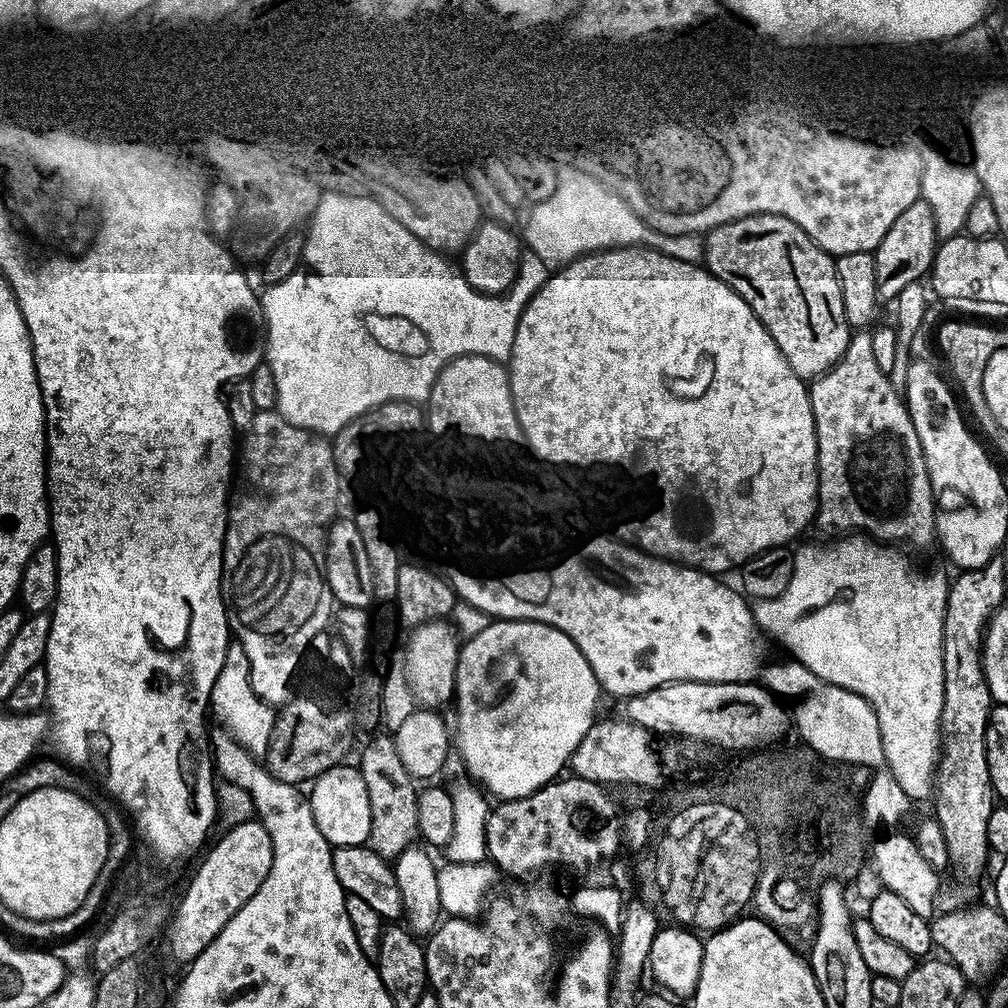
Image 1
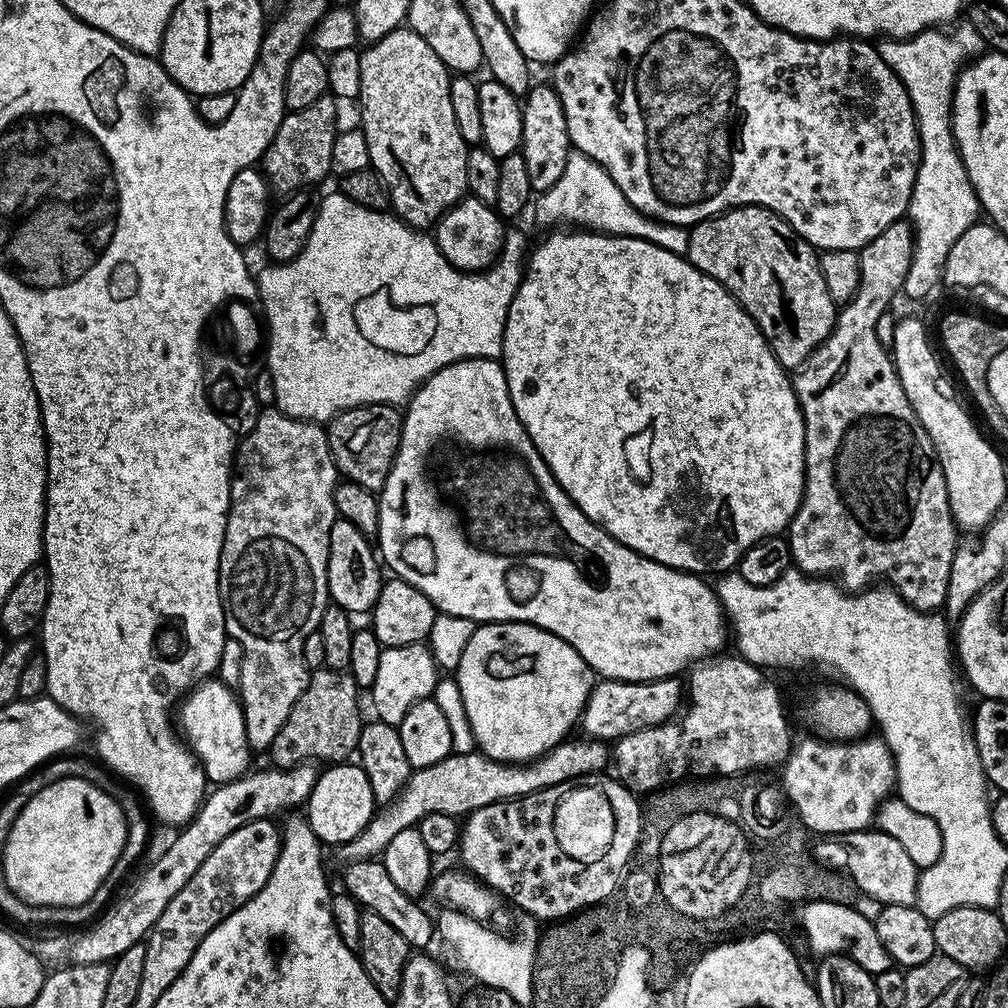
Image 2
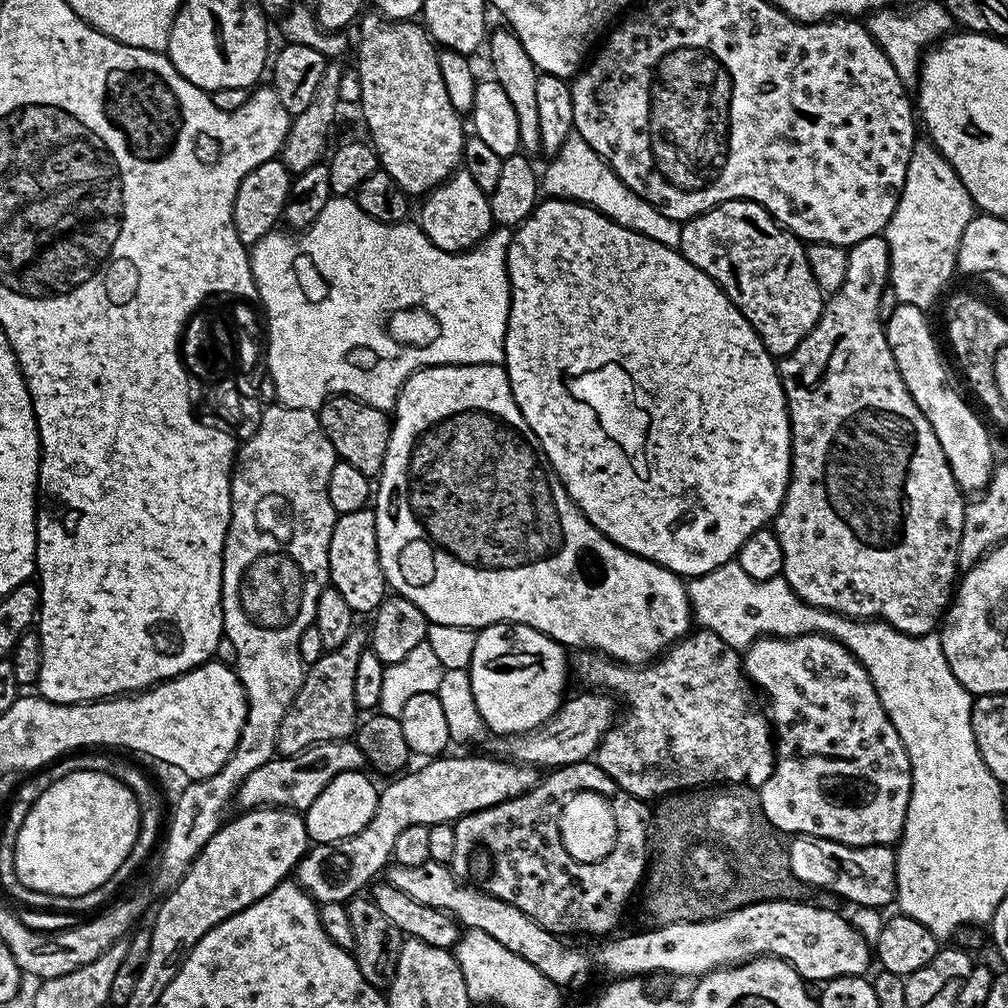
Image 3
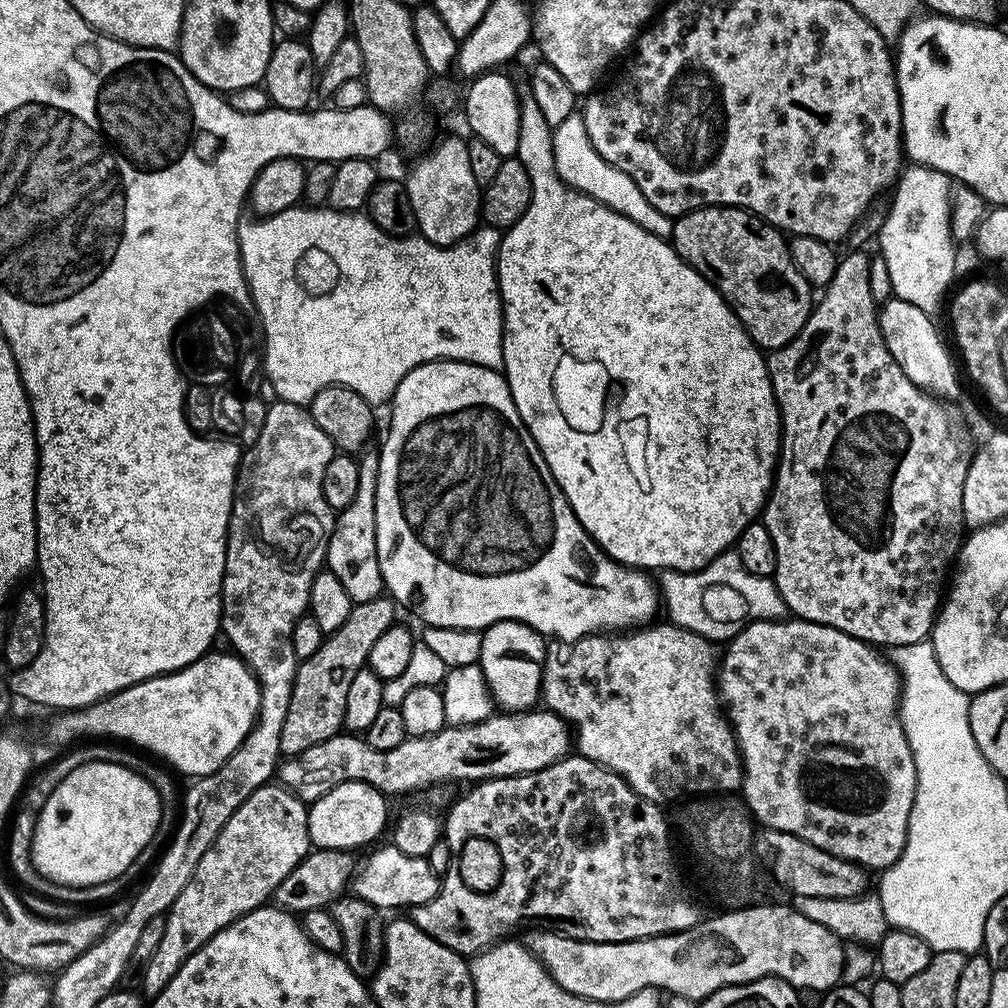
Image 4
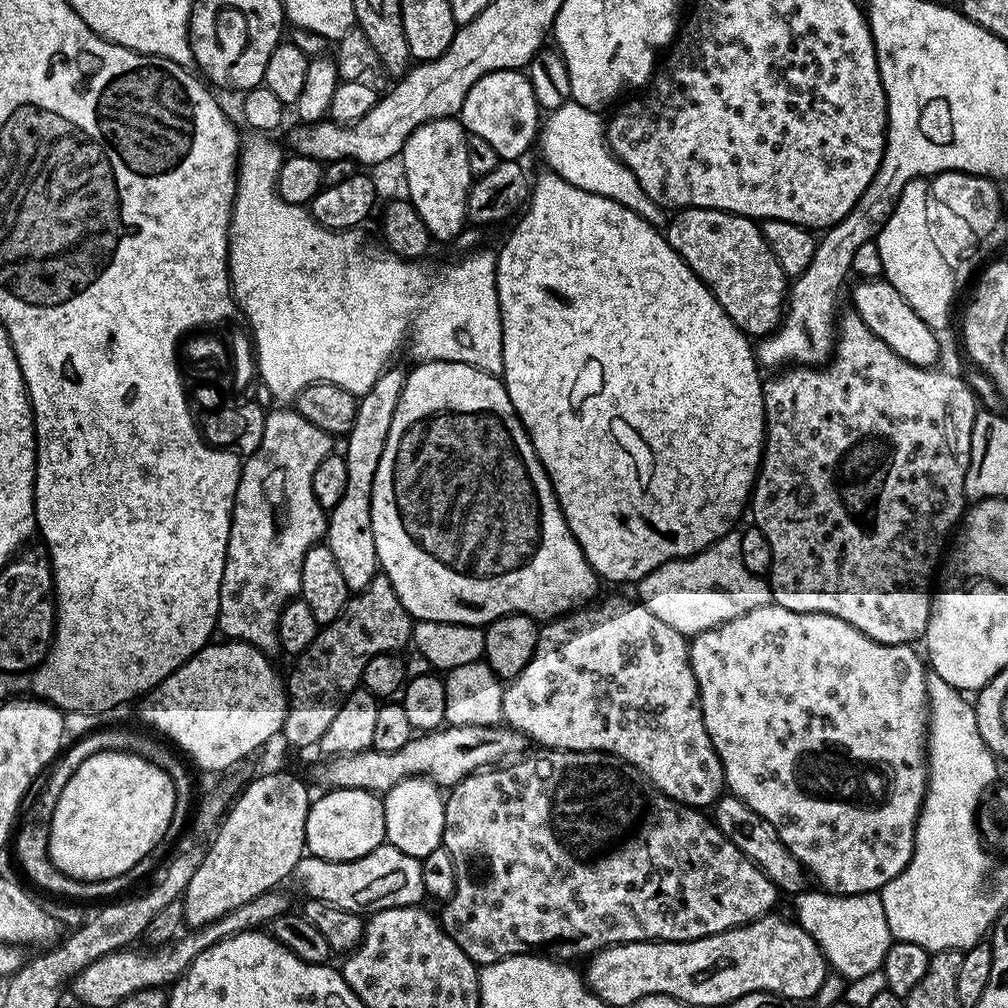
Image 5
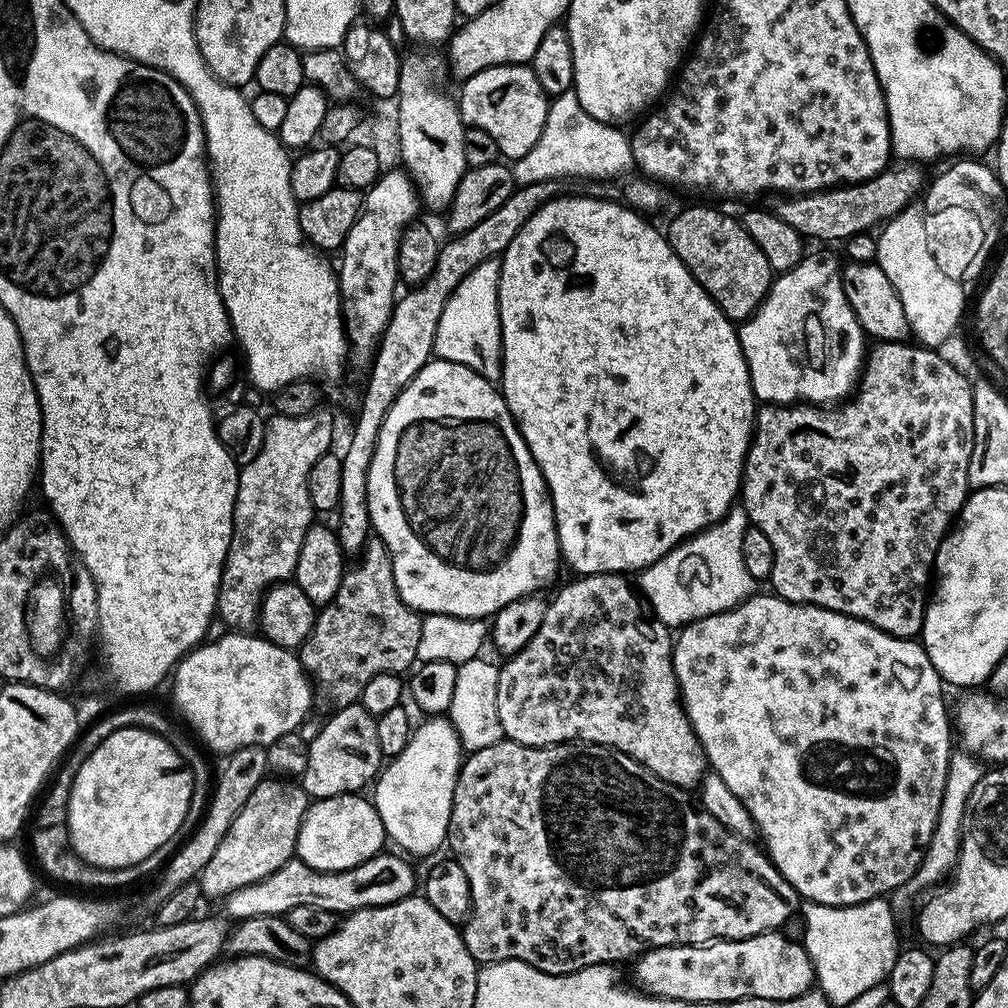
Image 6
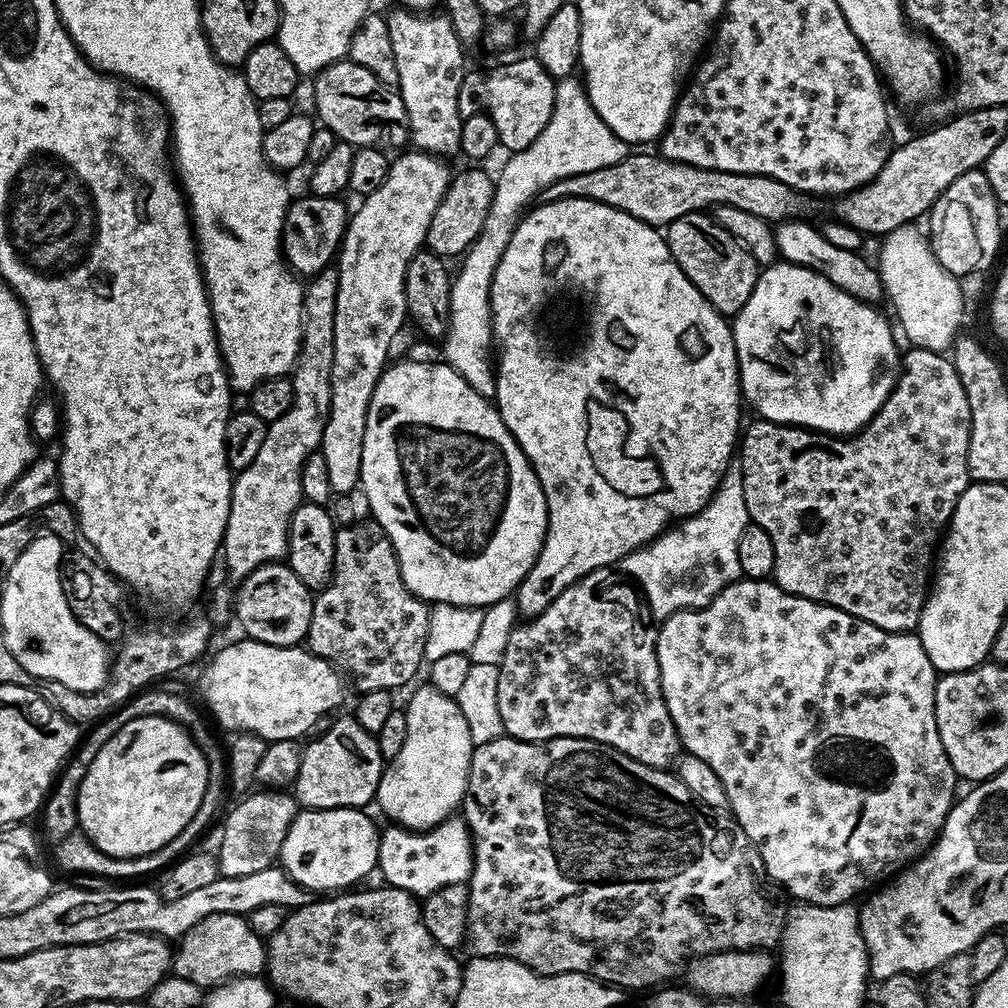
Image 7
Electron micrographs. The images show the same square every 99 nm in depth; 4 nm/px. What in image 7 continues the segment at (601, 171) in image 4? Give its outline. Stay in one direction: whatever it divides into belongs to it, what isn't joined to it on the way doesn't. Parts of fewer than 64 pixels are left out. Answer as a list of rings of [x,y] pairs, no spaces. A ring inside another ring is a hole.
[[[575,75],[557,80],[554,110],[550,114],[550,122],[546,122],[546,130],[542,130],[542,134],[538,134],[538,138],[534,138],[526,150],[511,153],[507,157],[509,160],[501,166],[500,173],[495,173],[496,189],[489,221],[519,221],[525,209],[546,186],[562,178],[570,178],[570,174],[586,174],[586,170],[614,166],[614,162],[622,162],[622,158],[629,155],[629,152],[630,145],[618,138],[618,134],[614,134],[610,126],[602,122],[602,118],[598,118],[598,110],[594,110],[583,83]]]

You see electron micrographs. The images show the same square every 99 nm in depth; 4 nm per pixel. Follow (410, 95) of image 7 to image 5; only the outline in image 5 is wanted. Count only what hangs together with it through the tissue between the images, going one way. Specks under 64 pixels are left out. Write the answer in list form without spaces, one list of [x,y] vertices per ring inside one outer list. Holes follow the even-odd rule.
[[[459,119],[431,120],[418,126],[406,138],[402,157],[405,162],[408,199],[414,210],[426,222],[426,230],[433,241],[455,241],[464,231],[468,220],[468,195],[472,189],[473,175],[466,158],[469,133]]]

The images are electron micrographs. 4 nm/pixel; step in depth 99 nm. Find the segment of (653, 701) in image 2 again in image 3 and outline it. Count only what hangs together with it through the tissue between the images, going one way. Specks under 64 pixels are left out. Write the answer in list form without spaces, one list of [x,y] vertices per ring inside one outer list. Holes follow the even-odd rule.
[[[584,690],[581,696],[565,699],[560,705],[558,711],[542,726],[538,726],[534,730],[524,732],[520,736],[510,736],[503,741],[503,755],[507,759],[516,761],[517,764],[530,764],[537,770],[555,770],[557,768],[565,768],[571,764],[583,764],[589,758],[595,757],[596,748],[600,744],[601,738],[612,729],[612,725],[618,719],[618,704],[611,695],[605,694],[600,690]]]

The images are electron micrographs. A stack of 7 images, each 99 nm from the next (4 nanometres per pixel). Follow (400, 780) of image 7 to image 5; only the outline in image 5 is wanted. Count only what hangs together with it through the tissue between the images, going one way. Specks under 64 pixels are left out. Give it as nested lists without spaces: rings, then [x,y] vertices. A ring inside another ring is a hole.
[[[405,776],[398,786],[383,793],[387,843],[393,844],[402,854],[422,858],[441,847],[443,816],[446,796],[437,785],[423,776]],[[441,792],[441,793],[440,793]]]

